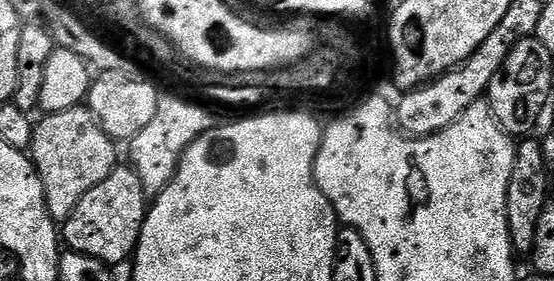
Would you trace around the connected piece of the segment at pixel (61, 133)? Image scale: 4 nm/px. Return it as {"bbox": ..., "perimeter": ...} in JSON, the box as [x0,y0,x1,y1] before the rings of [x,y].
{"bbox":[29,104,121,223],"perimeter":[[[86,104],[40,118],[31,134],[29,156],[43,184],[47,210],[56,223],[62,223],[101,179],[109,179],[121,158],[115,150],[118,149],[117,142],[103,130]]]}

